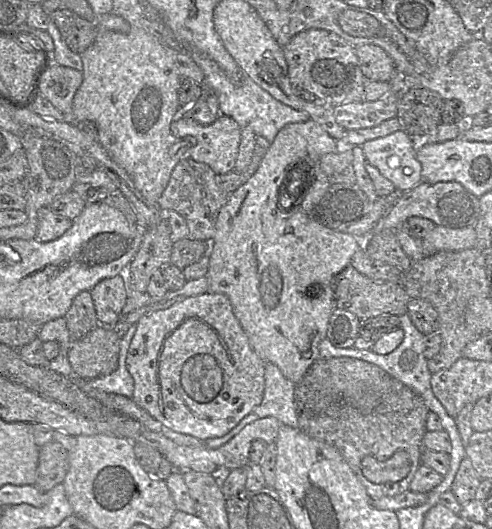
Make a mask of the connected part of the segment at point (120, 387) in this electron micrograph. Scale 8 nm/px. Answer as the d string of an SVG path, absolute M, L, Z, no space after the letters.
M131 324L128 331L120 339L120 350L118 357L118 367L110 375L90 379L77 380L77 385L82 391L98 389L106 393L122 395L127 398L132 398L134 391L134 380L127 370L126 357L132 338L136 332L136 324Z

